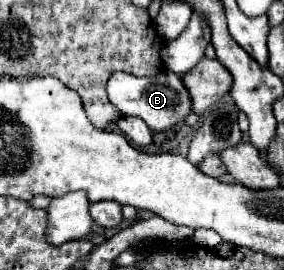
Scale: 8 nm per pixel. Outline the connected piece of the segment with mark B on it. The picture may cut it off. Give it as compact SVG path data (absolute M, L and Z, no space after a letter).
M163 70L159 76L151 76L151 78L137 78L137 76L125 74L125 72L115 72L109 78L107 94L109 94L109 100L123 114L139 116L149 126L149 130L153 130L153 132L173 130L179 124L183 124L185 118L193 112L191 96L187 94L183 80L177 74L167 72L167 70Z

